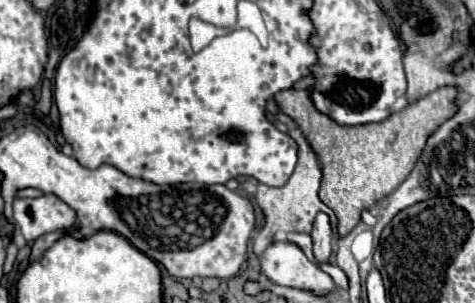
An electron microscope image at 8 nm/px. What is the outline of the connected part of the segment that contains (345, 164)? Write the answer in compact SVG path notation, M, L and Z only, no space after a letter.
M448 86L438 88L406 106L402 112L388 116L384 122L354 128L338 126L328 116L316 112L310 100L310 90L282 90L274 96L278 108L296 122L322 164L322 188L318 190L318 198L334 210L338 218L338 236L346 236L360 222L362 210L372 208L402 184L420 156L426 138L436 130L436 118L440 126L444 120L454 116L456 92L456 88Z

